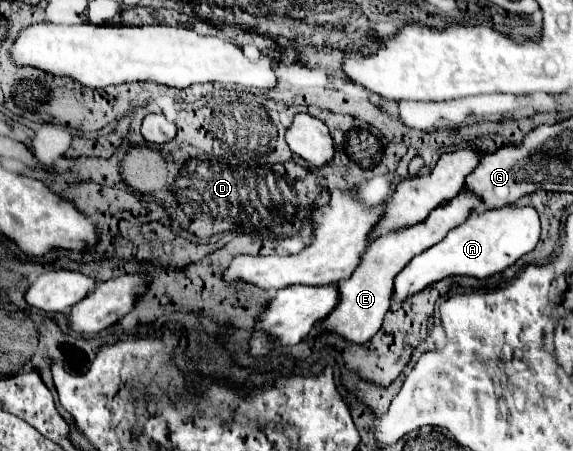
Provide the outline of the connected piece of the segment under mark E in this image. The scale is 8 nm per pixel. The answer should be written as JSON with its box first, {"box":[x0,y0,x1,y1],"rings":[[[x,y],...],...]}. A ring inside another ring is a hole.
{"box":[322,188,482,344],"rings":[[[464,188],[460,194],[456,194],[446,204],[440,204],[438,208],[434,208],[434,212],[430,212],[430,216],[426,220],[422,220],[414,226],[398,228],[394,232],[386,232],[386,234],[378,236],[370,244],[370,248],[362,254],[362,264],[352,272],[352,276],[348,280],[338,282],[340,304],[332,310],[332,314],[326,318],[326,322],[322,322],[322,328],[328,332],[338,332],[342,338],[356,342],[356,344],[368,342],[380,330],[382,318],[392,306],[396,274],[402,272],[402,268],[416,254],[422,254],[424,250],[442,242],[444,236],[452,228],[460,226],[480,206],[482,206],[482,198],[476,196],[474,192],[470,192],[468,188]]]}

